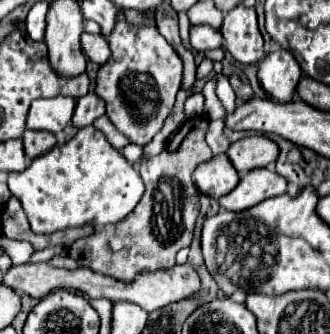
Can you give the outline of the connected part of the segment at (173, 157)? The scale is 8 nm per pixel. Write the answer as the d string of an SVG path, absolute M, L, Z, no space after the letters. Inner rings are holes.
M206 117L186 119L162 153L140 165L140 177L146 183L140 203L132 215L124 219L124 223L116 223L116 227L96 227L92 235L82 237L68 247L68 255L78 263L78 267L132 283L136 275L144 271L160 271L176 265L174 257L182 247L190 245L194 223L200 211L200 191L192 181L192 173L200 163L212 159L212 151L204 139L208 123L210 121ZM112 237L122 241L118 251L114 251L110 245Z

